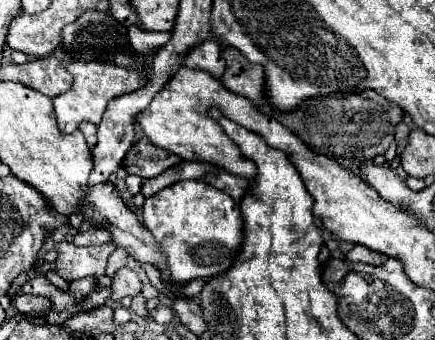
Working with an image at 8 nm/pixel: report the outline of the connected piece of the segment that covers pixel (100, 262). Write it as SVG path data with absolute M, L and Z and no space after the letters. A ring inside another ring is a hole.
M61 241L55 245L57 259L55 259L55 271L59 277L63 277L67 283L83 277L101 277L105 275L107 257L115 251L115 245L103 243L97 247L77 247L69 241Z

